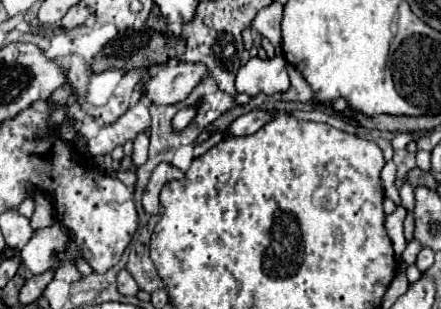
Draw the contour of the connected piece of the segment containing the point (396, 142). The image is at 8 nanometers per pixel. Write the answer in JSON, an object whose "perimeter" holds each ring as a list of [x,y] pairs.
{"perimeter":[[[397,133],[393,139],[391,139],[391,145],[393,145],[393,149],[405,149],[405,145],[409,143],[409,141],[413,141],[413,139],[419,139],[419,137],[423,137],[425,133]]]}

